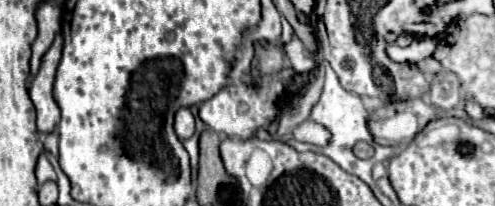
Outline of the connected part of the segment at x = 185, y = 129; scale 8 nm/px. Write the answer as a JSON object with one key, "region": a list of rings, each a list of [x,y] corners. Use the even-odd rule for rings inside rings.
{"region":[[[181,108],[175,116],[175,132],[181,140],[191,138],[195,134],[195,118],[189,108]]]}

